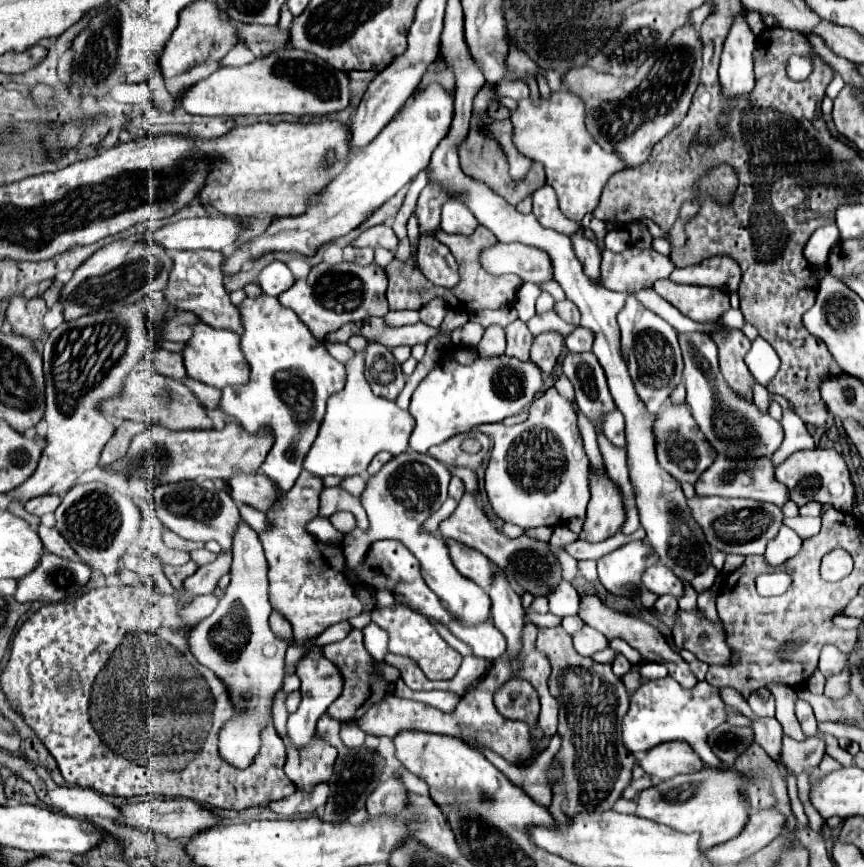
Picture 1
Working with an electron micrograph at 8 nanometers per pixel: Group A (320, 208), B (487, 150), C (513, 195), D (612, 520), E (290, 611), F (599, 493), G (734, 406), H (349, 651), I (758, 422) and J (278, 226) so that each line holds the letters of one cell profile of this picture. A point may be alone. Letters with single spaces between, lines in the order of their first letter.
A J
B C
D F
E
G I
H

